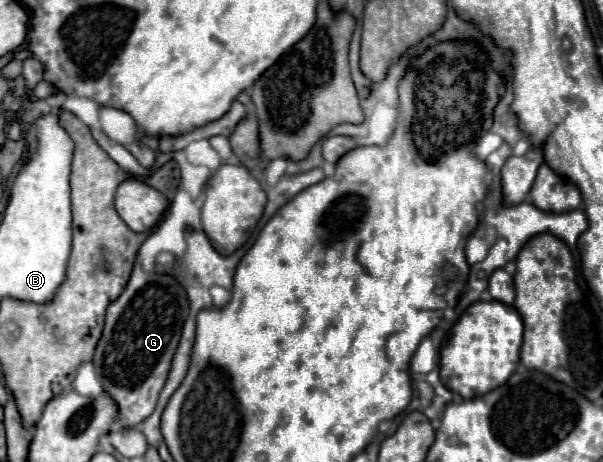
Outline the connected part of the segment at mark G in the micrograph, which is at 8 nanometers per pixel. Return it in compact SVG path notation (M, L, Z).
M140 264L134 266L120 298L108 306L106 326L92 362L102 378L102 388L120 408L120 426L138 426L152 414L160 388L166 384L188 312L190 304L180 280L160 266L142 270Z

